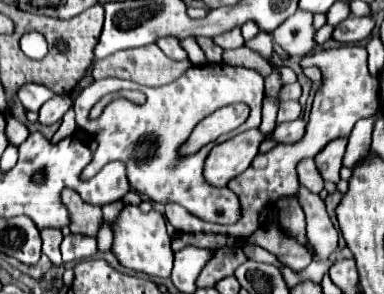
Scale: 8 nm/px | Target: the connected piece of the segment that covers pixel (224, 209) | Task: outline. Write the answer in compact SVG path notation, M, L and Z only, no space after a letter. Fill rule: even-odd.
M206 63L206 65L194 65L190 67L180 79L176 79L170 85L164 87L140 87L132 81L122 79L102 79L84 89L74 101L76 111L76 123L80 129L86 129L86 133L92 135L92 139L98 141L98 149L94 151L92 161L82 171L82 179L94 177L106 163L110 161L124 161L128 169L128 181L130 187L142 195L146 195L150 201L158 203L178 203L196 217L212 223L234 223L240 217L240 203L238 197L232 191L222 191L218 187L212 187L202 177L202 165L210 149L242 131L260 127L260 109L264 99L264 79L252 69L236 69L228 63ZM122 89L138 89L146 95L144 105L132 105L126 99L112 101L104 113L98 119L88 119L88 109L82 111L82 101L90 99L102 99L106 93L122 91ZM230 103L246 103L250 107L250 117L246 123L242 123L238 129L226 133L224 137L204 145L198 153L184 157L176 163L176 149L180 143L186 141L190 131L198 121L202 121L206 115L214 113L216 109L230 105Z

